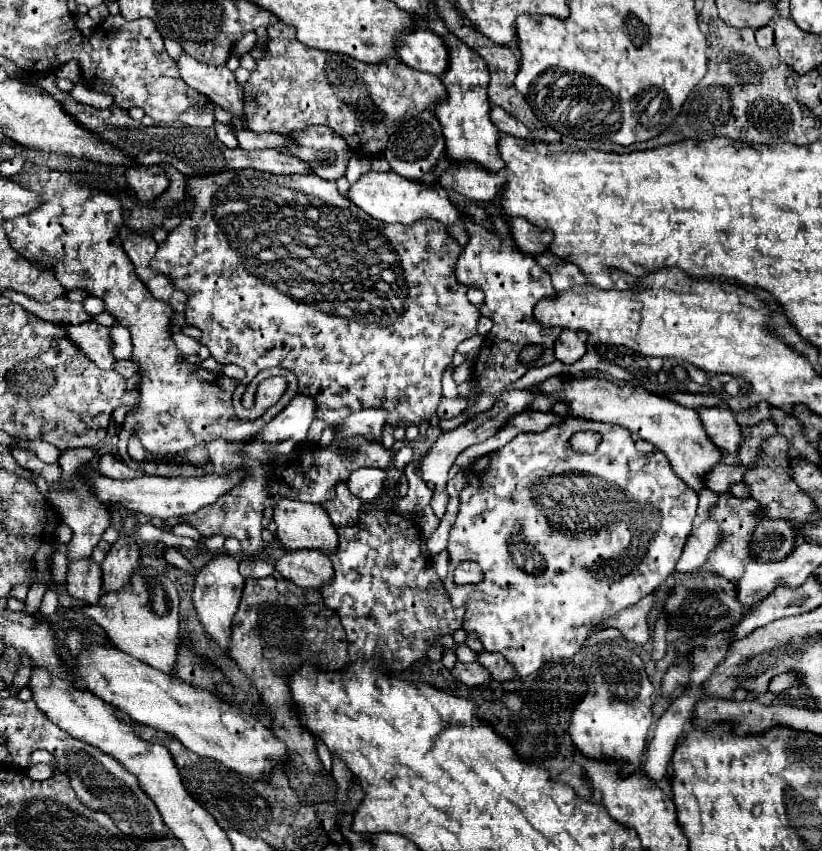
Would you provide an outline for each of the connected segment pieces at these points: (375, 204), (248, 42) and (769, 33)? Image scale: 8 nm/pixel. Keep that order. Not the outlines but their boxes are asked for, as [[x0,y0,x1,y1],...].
[[349,171,459,225],[233,31,257,57],[755,23,773,47]]

